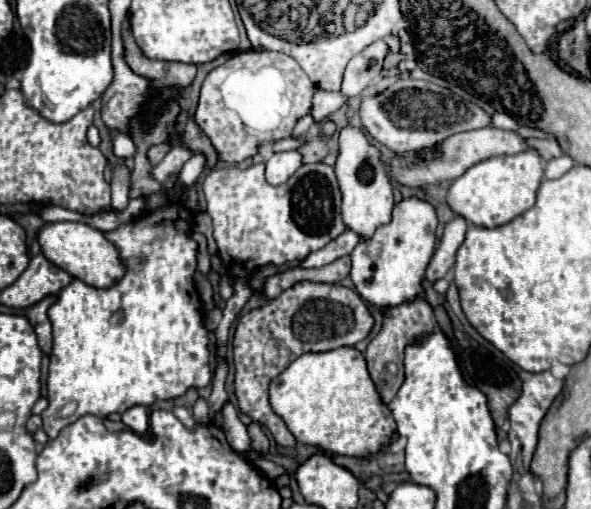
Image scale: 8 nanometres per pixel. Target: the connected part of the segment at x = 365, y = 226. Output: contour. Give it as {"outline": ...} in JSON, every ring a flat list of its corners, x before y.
{"outline":[[344,127,340,131,340,153,336,159,336,177,342,191,342,221,352,229,360,241,374,235,376,227,390,223,392,219,392,183,386,179,386,169,380,161,380,153,372,147,366,135,356,127]]}

